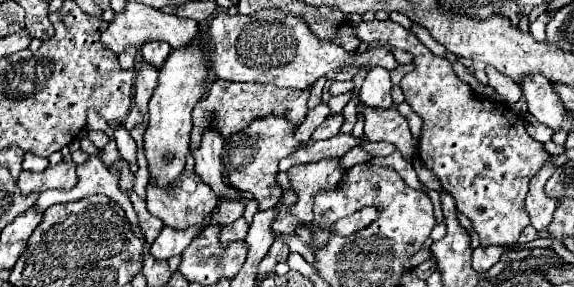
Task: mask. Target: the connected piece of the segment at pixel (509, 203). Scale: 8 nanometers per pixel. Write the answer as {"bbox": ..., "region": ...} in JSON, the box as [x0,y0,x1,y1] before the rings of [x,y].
{"bbox":[354,21,548,245],"region":[[[372,21],[372,23],[360,23],[354,25],[356,37],[364,43],[386,43],[398,49],[404,49],[414,55],[412,65],[414,71],[406,73],[400,81],[400,87],[404,91],[406,103],[422,117],[422,131],[418,139],[418,153],[422,163],[438,177],[442,187],[454,195],[456,209],[464,213],[470,221],[476,233],[480,235],[480,245],[510,245],[518,241],[518,235],[526,225],[530,225],[528,213],[524,209],[524,197],[528,193],[530,179],[538,173],[542,163],[548,159],[548,153],[544,145],[536,139],[532,139],[526,133],[526,125],[522,117],[518,117],[506,103],[492,101],[488,97],[478,97],[472,93],[468,83],[460,81],[452,69],[452,63],[448,59],[434,57],[426,45],[420,43],[420,39],[404,29],[400,23],[394,21]]]}

